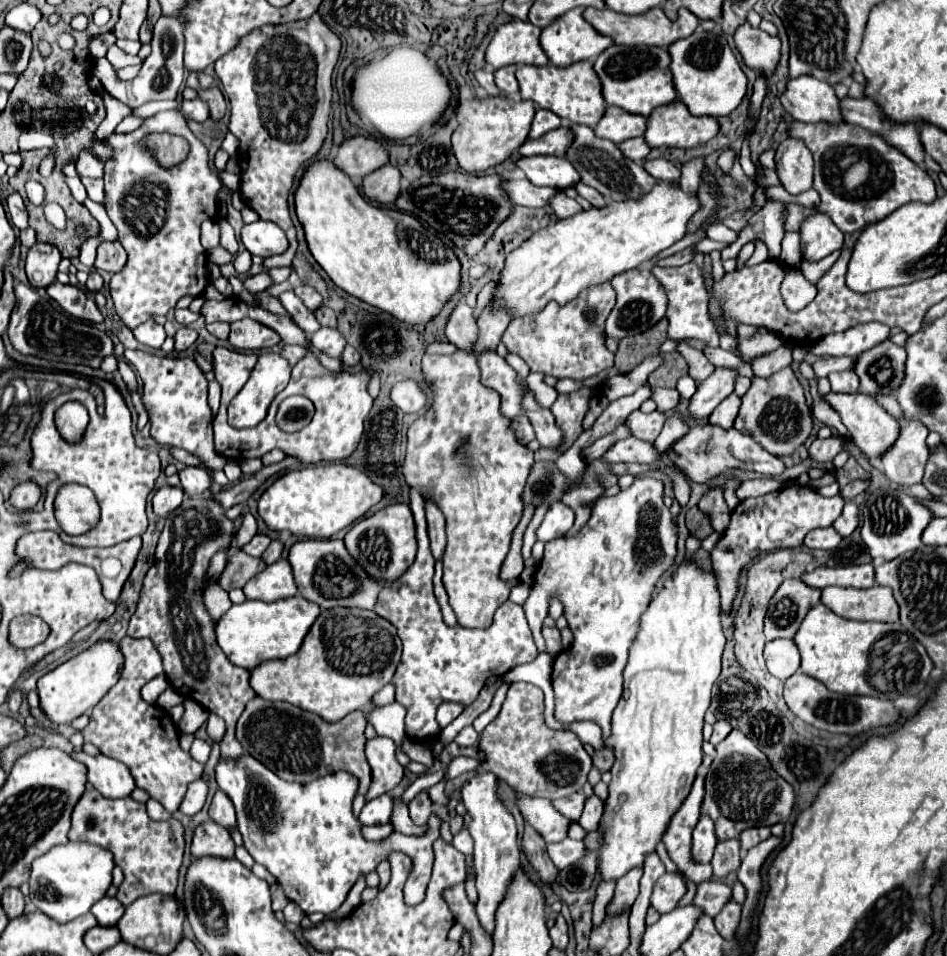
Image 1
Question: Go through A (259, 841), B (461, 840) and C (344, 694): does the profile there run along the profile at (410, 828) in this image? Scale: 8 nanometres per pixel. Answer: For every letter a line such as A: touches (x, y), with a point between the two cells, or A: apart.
A: touches (409, 834)
B: apart
C: apart

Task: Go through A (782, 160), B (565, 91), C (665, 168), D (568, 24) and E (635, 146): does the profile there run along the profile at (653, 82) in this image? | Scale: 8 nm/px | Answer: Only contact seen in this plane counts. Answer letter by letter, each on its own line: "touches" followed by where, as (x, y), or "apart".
A: apart
B: touches (600, 82)
C: apart
D: touches (602, 51)
E: apart

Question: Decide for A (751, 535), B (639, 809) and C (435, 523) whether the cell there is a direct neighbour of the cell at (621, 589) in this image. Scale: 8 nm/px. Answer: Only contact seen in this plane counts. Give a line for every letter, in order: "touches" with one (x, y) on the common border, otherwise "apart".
A: apart
B: touches (624, 668)
C: apart

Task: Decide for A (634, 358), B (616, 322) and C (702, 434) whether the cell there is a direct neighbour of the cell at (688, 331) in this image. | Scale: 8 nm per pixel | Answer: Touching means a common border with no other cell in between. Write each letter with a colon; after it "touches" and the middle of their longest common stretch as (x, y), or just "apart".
A: touches (666, 327)
B: touches (663, 289)
C: apart

